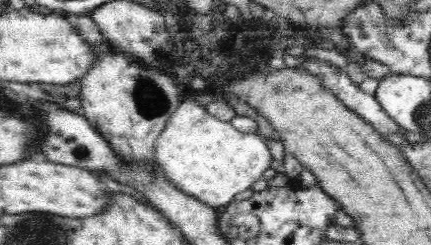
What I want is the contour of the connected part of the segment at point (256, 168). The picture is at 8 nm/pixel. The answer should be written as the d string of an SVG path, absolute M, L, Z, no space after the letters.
M182 101L177 110L169 117L165 128L161 131L155 143L155 159L161 172L173 187L187 196L193 196L195 200L221 211L232 204L237 194L249 190L254 182L263 178L263 172L271 168L273 157L271 150L257 132L245 133L233 128L230 121L219 120L207 112L203 105L195 101Z

